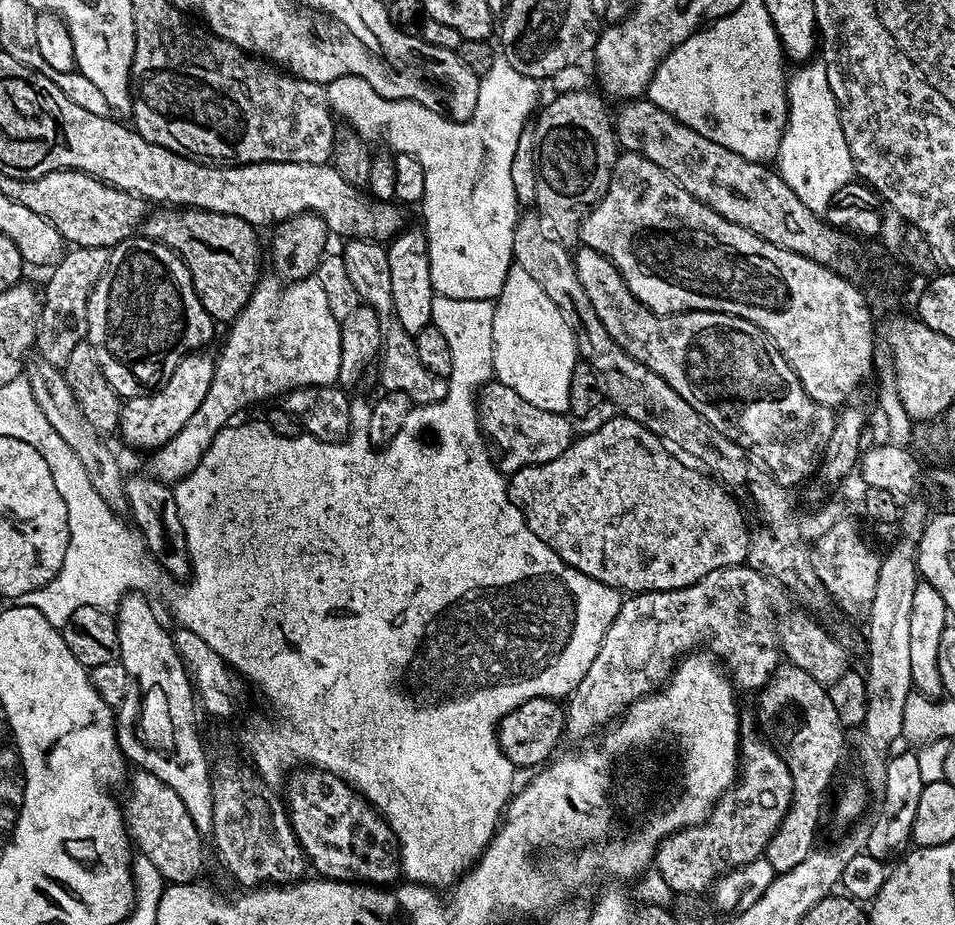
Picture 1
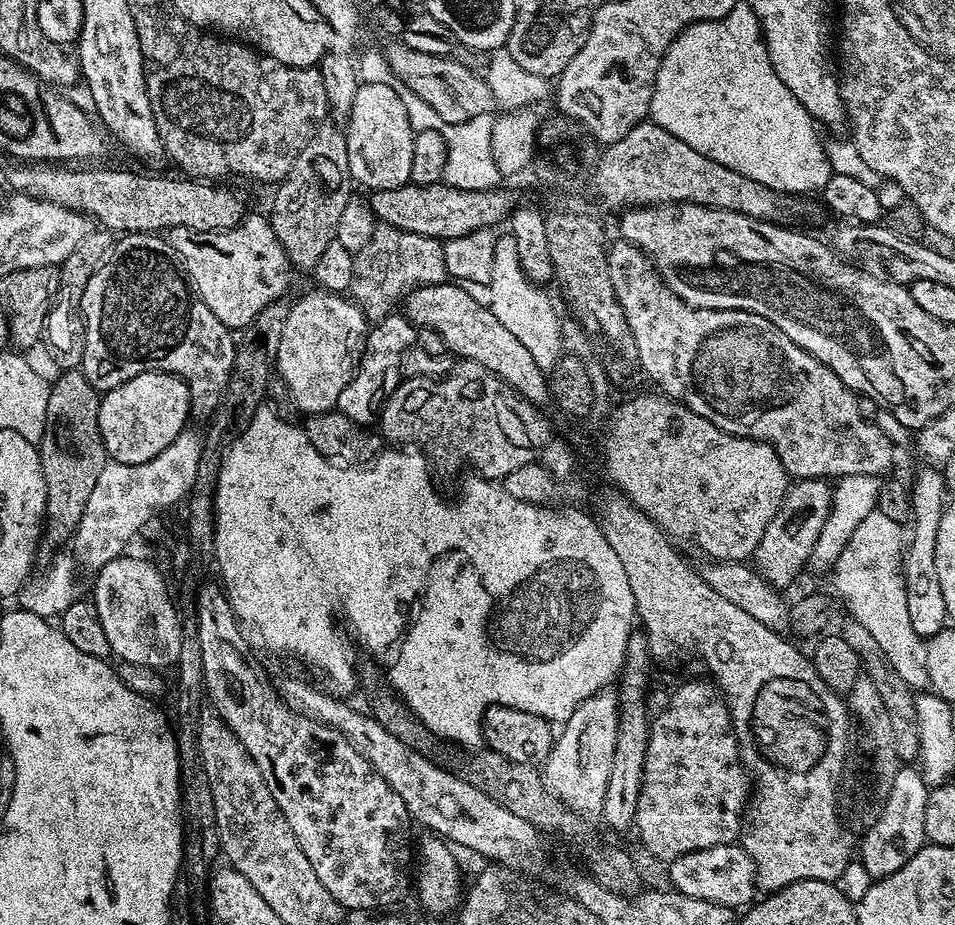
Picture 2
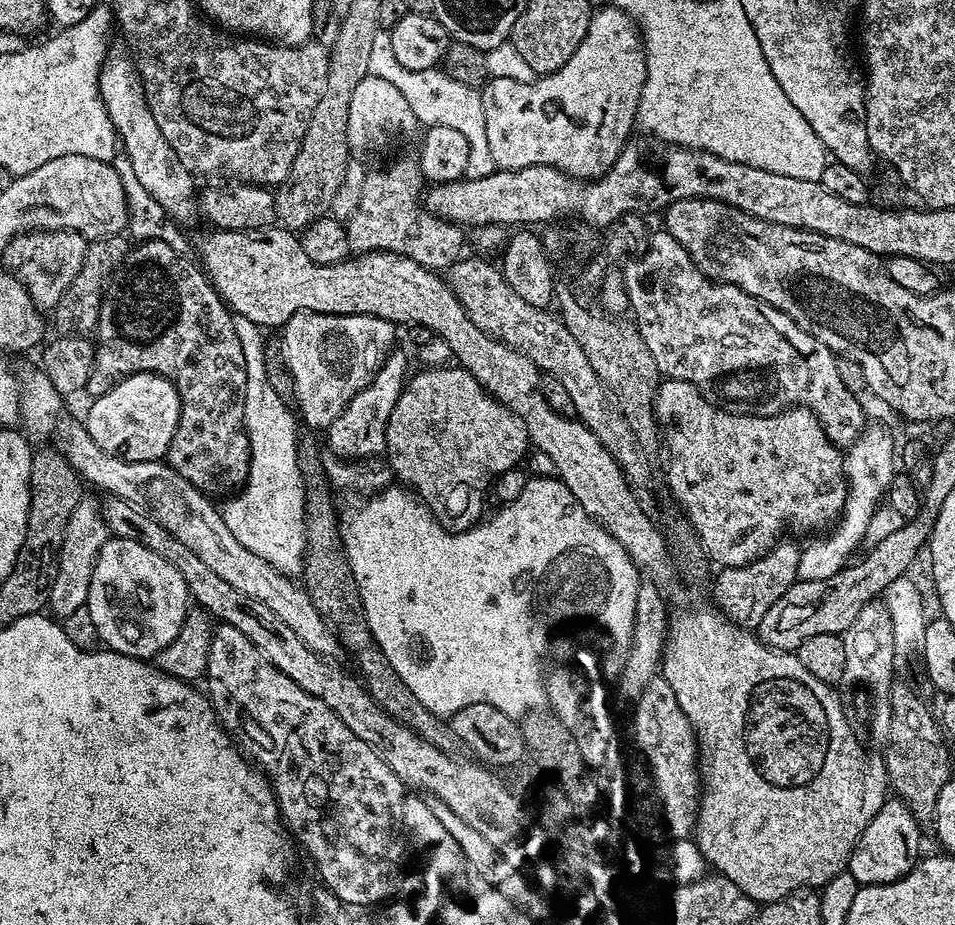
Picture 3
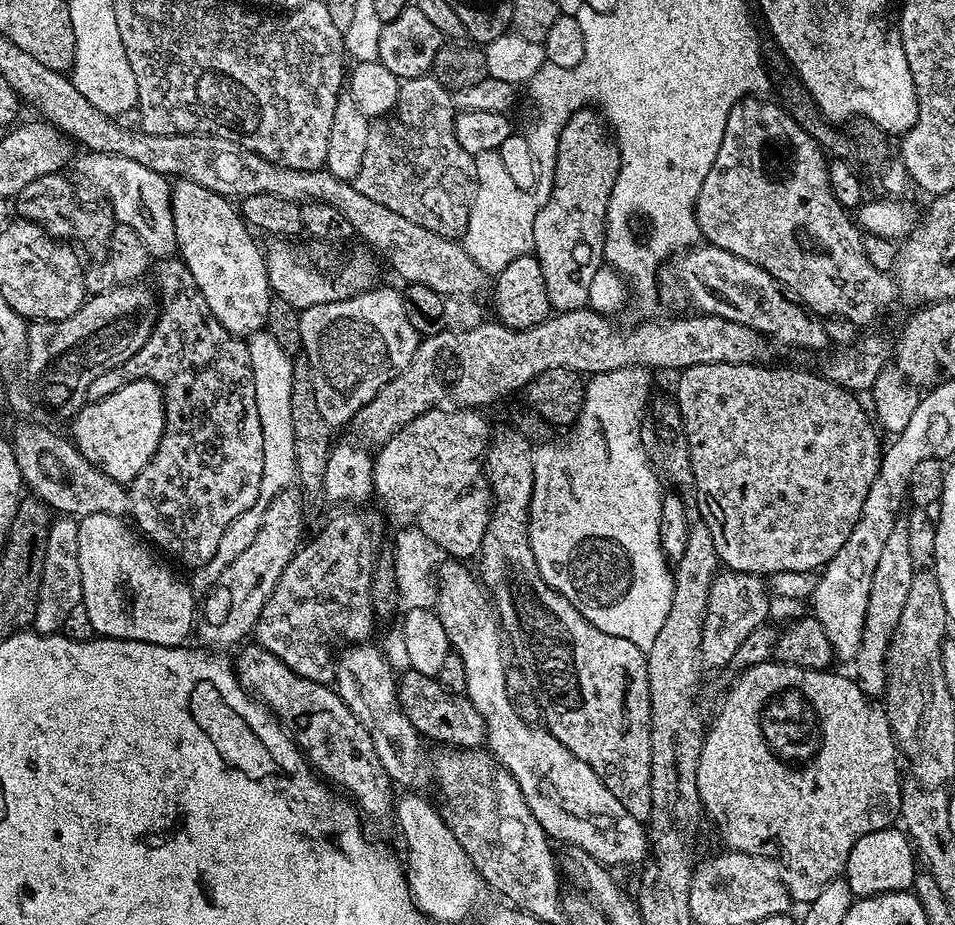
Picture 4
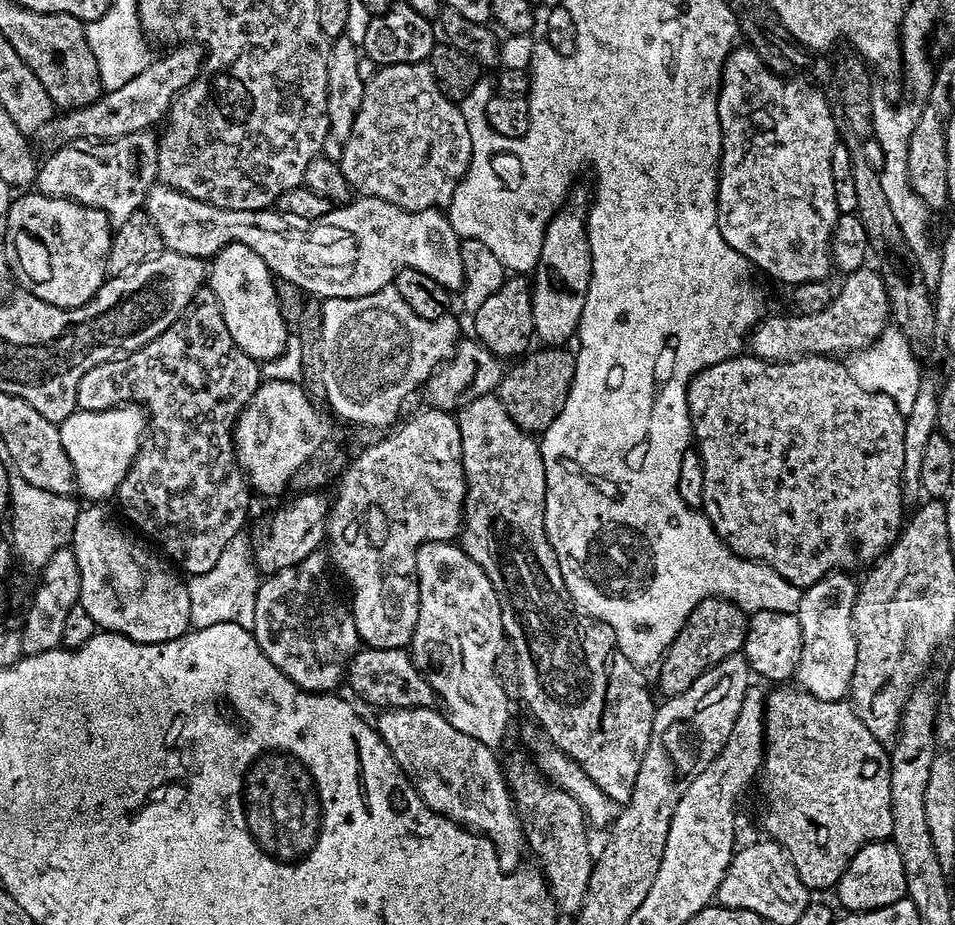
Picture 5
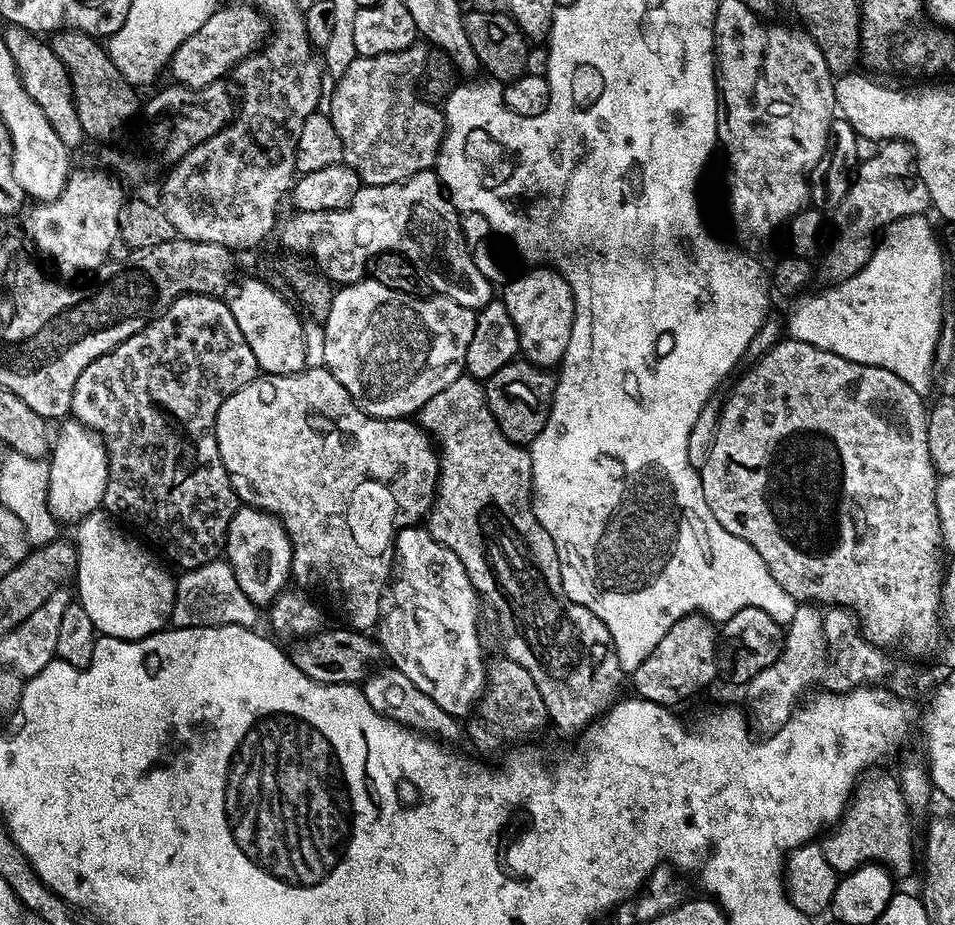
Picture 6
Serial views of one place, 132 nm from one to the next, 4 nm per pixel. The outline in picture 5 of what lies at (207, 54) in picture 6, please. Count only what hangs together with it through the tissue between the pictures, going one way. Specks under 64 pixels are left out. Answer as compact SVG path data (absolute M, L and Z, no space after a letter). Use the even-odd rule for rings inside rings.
M184 42L173 48L176 49L164 58L149 61L141 74L130 78L129 82L118 90L104 92L90 106L53 115L52 121L38 134L43 151L57 152L62 146L72 144L76 140L113 140L123 134L147 131L155 127L154 124L158 121L161 123L171 109L172 101L196 80L204 63L205 51L195 42Z

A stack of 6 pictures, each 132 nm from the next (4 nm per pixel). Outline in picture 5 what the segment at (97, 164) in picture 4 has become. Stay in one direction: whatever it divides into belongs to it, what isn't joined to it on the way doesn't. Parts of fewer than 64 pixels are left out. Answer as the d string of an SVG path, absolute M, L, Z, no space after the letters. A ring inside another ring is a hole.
M157 183L148 191L142 205L143 211L158 226L158 234L162 234L165 249L169 252L211 258L219 254L223 248L231 244L241 244L258 254L262 262L272 271L273 277L294 282L309 297L321 301L334 298L358 298L366 294L374 294L378 290L389 287L395 281L400 268L422 270L422 274L430 274L434 282L443 288L460 290L464 285L461 238L451 228L451 222L441 209L427 208L417 212L408 212L404 208L394 206L385 200L373 196L353 198L343 206L333 207L322 218L302 222L272 208L262 210L226 210L218 206L210 206L206 202L198 202L186 194L166 184Z

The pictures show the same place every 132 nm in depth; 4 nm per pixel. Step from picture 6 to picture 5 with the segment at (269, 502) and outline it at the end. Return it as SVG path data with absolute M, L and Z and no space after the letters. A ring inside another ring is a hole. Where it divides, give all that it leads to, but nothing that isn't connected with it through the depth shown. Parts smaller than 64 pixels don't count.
M265 379L234 421L234 459L249 485L264 496L276 496L287 484L291 485L332 432L327 418L312 405L300 386L291 380ZM425 407L424 412L417 416L412 416L404 425L393 427L387 434L381 438L377 444L372 444L369 448L364 448L350 463L339 473L340 485L336 488L335 498L330 504L330 515L327 518L326 540L332 543L332 552L330 551L331 563L340 567L342 575L348 579L348 584L352 587L352 602L350 609L354 622L357 624L357 634L369 648L403 648L407 649L412 642L414 626L418 622L418 586L416 585L416 551L427 540L446 540L455 541L460 535L462 527L464 510L464 467L462 466L462 440L458 430L458 422L455 415L450 412L443 412L437 408Z

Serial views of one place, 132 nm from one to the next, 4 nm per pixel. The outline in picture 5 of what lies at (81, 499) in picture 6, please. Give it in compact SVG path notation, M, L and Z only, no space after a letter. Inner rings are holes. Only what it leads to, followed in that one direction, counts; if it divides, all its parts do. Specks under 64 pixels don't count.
M126 404L123 407L110 410L79 410L72 412L61 424L58 425L62 438L62 450L66 450L66 458L70 460L72 477L76 480L75 491L81 492L88 502L108 502L117 495L120 490L122 478L130 470L134 458L138 454L141 443L146 435L146 416L137 405Z

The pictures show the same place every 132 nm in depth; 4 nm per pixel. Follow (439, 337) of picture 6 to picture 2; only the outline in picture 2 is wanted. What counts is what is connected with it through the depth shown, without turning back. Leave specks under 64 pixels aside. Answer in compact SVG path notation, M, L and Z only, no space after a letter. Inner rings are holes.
M323 290L315 291L292 304L290 314L286 318L286 330L282 330L282 342L278 346L274 365L278 376L280 372L279 379L290 390L292 401L304 414L331 412L336 408L339 394L346 389L356 373L361 352L364 350L365 336L370 329L369 321L364 318L364 312L351 299Z

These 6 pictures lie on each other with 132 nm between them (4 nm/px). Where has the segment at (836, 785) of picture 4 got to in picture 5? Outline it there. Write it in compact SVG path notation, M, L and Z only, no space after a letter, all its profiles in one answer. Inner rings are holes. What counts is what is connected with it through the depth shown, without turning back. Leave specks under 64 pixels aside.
M776 686L772 693L767 693L764 705L764 762L762 765L762 777L764 776L764 788L772 799L772 809L764 816L764 828L769 837L776 843L782 844L792 860L794 870L798 878L809 890L816 888L835 889L836 883L842 878L846 866L858 854L858 850L867 844L873 844L876 840L888 840L892 834L892 807L890 806L890 766L892 761L886 748L883 748L881 737L864 725L864 717L847 699L823 700L814 698L814 694L804 691L799 686Z

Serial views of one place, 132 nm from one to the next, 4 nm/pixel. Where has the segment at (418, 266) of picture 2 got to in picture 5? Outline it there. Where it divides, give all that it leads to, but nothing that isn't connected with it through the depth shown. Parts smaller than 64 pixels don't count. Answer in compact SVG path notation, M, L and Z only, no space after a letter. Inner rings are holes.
M426 62L377 67L365 83L362 104L341 148L344 149L338 155L338 163L349 188L360 196L373 196L408 212L447 206L471 160L466 118L460 113L457 101L448 100L442 90L438 90L432 67Z

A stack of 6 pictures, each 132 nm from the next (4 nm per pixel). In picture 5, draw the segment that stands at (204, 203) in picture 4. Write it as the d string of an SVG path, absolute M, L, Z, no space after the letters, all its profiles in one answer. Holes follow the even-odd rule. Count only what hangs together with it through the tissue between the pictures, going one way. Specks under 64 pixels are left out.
M241 244L226 246L219 254L211 257L206 284L212 289L222 310L230 338L234 338L237 346L250 359L267 362L284 353L290 338L290 325L282 318L282 310L278 310L272 271L266 262L262 262L262 258L258 258L258 254Z

